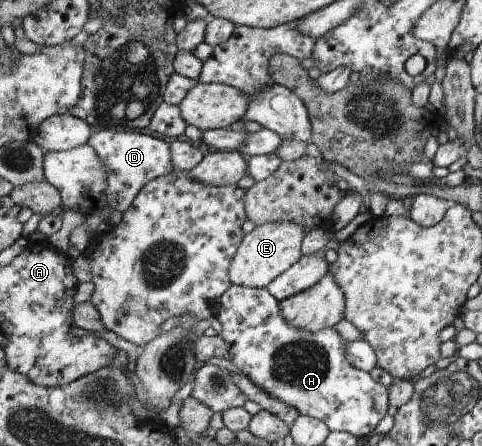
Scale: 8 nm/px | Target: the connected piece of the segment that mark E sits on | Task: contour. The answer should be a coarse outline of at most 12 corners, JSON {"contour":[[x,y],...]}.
{"contour":[[307,225],[256,226],[233,258],[232,283],[268,288],[301,261]]}

